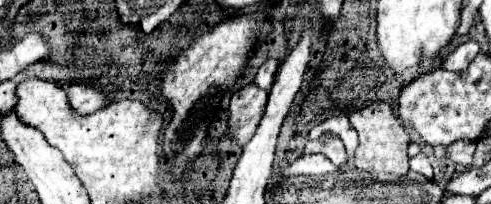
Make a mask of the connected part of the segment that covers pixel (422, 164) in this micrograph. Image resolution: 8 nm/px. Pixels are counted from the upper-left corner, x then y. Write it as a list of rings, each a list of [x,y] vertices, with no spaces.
[[[423,152],[411,158],[411,170],[423,174],[427,180],[433,178],[433,168],[431,168],[431,164],[429,164],[429,160],[427,160],[427,156]]]

